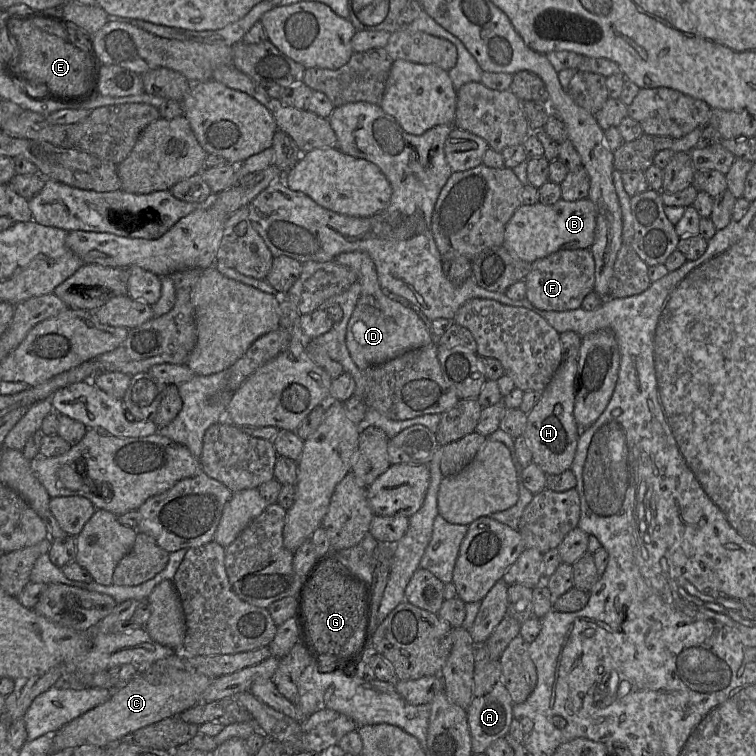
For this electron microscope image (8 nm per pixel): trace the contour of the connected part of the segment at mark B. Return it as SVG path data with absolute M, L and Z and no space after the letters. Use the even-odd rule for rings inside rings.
M560 199L554 204L544 205L540 202L533 205L520 205L506 225L502 246L514 257L533 263L560 250L590 248L595 238L596 207L588 199L566 201Z

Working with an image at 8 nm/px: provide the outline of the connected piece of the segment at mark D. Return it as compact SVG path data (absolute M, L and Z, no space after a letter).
M359 251L342 253L334 262L354 271L361 285L361 293L346 332L346 346L361 371L435 342L432 332L414 311L384 294L375 264L368 254Z

